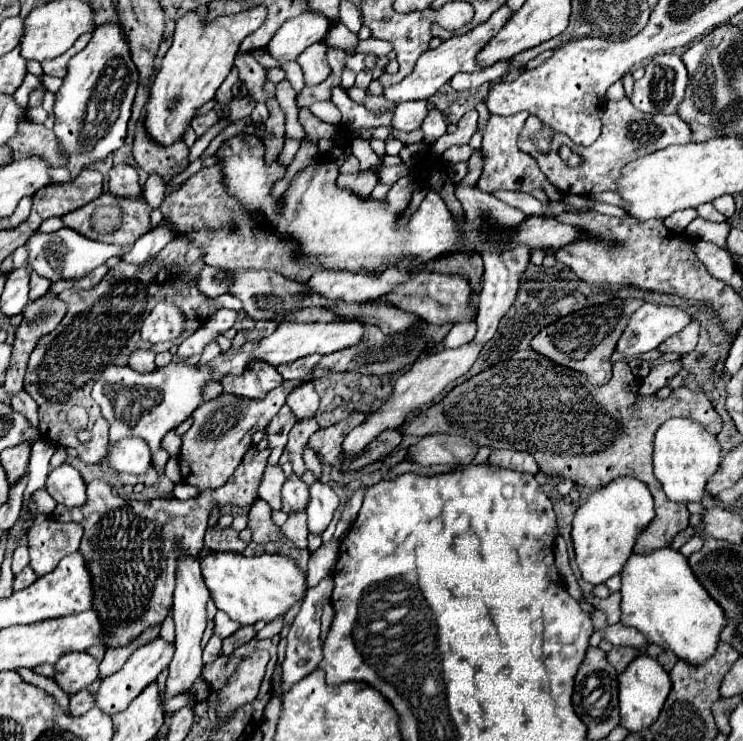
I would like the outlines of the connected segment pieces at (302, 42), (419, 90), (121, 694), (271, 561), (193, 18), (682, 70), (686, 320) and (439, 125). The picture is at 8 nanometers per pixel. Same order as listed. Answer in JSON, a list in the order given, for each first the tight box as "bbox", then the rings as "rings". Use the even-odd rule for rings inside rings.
[{"bbox":[268,13,332,61],"rings":[[[302,13],[294,19],[288,19],[268,43],[272,57],[280,61],[290,61],[300,55],[302,49],[318,43],[328,33],[332,21],[324,13]]]},{"bbox":[384,5,514,103],"rings":[[[502,5],[498,11],[494,11],[494,15],[476,25],[472,31],[468,31],[466,35],[454,35],[452,39],[444,41],[440,47],[436,49],[430,49],[426,51],[416,67],[412,69],[412,73],[408,77],[404,77],[400,83],[384,89],[384,97],[390,101],[390,103],[404,103],[404,101],[412,101],[412,99],[428,99],[430,95],[434,95],[444,83],[448,83],[456,73],[460,73],[460,69],[484,69],[480,63],[478,63],[478,53],[490,43],[490,39],[508,23],[508,19],[514,15],[514,11],[508,7],[508,5]]]},{"bbox":[96,635,174,715],"rings":[[[158,635],[156,639],[152,639],[150,643],[146,643],[144,647],[136,649],[136,651],[132,653],[132,657],[124,663],[124,667],[122,667],[120,671],[116,671],[114,675],[102,679],[102,685],[100,685],[98,693],[96,693],[96,705],[102,707],[102,711],[106,711],[108,715],[114,715],[114,711],[126,709],[128,703],[130,703],[136,695],[140,695],[140,691],[142,691],[148,683],[156,681],[156,677],[168,667],[172,655],[174,655],[174,643],[164,641],[160,635]]]},{"bbox":[202,551,308,625],"rings":[[[212,551],[202,559],[202,575],[220,611],[240,625],[254,625],[256,621],[272,621],[284,615],[308,591],[308,577],[296,559],[280,553],[264,553],[244,557],[232,551]]]},{"bbox":[144,5,266,145],"rings":[[[256,5],[240,13],[220,15],[212,21],[206,21],[206,15],[200,15],[198,9],[192,9],[176,21],[174,43],[162,59],[162,67],[156,73],[156,79],[150,89],[150,99],[146,103],[144,123],[148,135],[152,135],[156,143],[170,145],[184,135],[184,127],[194,117],[194,111],[206,101],[214,99],[216,89],[230,73],[242,39],[256,31],[264,23],[264,19],[266,7]]]},{"bbox":[632,53,688,113],"rings":[[[664,53],[646,65],[646,75],[636,81],[632,105],[644,113],[676,113],[684,99],[688,71],[680,55]]]},{"bbox":[616,303,692,359],"rings":[[[644,303],[632,317],[622,333],[616,351],[632,359],[650,349],[656,349],[668,337],[680,333],[692,323],[692,315],[676,305]]]},{"bbox":[421,109,447,144],"rings":[[[437,109],[430,110],[421,127],[424,133],[424,141],[433,144],[437,139],[446,133],[447,124],[443,115]]]}]

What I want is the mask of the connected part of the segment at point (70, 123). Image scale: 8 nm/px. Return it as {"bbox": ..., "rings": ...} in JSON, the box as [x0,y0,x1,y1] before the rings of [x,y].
{"bbox":[54,25,138,175],"rings":[[[98,25],[92,33],[92,41],[74,55],[74,59],[70,59],[64,85],[56,93],[54,133],[70,155],[68,169],[72,175],[78,175],[84,167],[104,159],[108,153],[124,145],[138,83],[138,69],[132,61],[130,45],[126,35],[120,31],[120,25]]]}

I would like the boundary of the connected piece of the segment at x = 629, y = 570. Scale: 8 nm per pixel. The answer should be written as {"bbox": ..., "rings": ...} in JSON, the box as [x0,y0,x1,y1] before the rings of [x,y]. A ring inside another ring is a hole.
{"bbox":[622,547,726,665],"rings":[[[670,547],[662,551],[652,551],[650,555],[632,555],[622,571],[622,623],[636,627],[648,641],[648,645],[658,645],[666,651],[676,653],[678,659],[690,665],[706,663],[718,647],[720,633],[726,627],[724,609],[706,593],[706,589],[698,583],[694,573],[688,567],[688,561],[680,551]]]}

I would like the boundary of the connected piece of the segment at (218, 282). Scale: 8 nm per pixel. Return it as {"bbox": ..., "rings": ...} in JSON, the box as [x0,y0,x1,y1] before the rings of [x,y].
{"bbox":[198,267,230,297],"rings":[[[204,267],[202,275],[198,275],[198,289],[204,293],[204,295],[210,295],[210,297],[220,297],[228,291],[230,287],[230,279],[220,273],[218,269],[214,267]]]}

